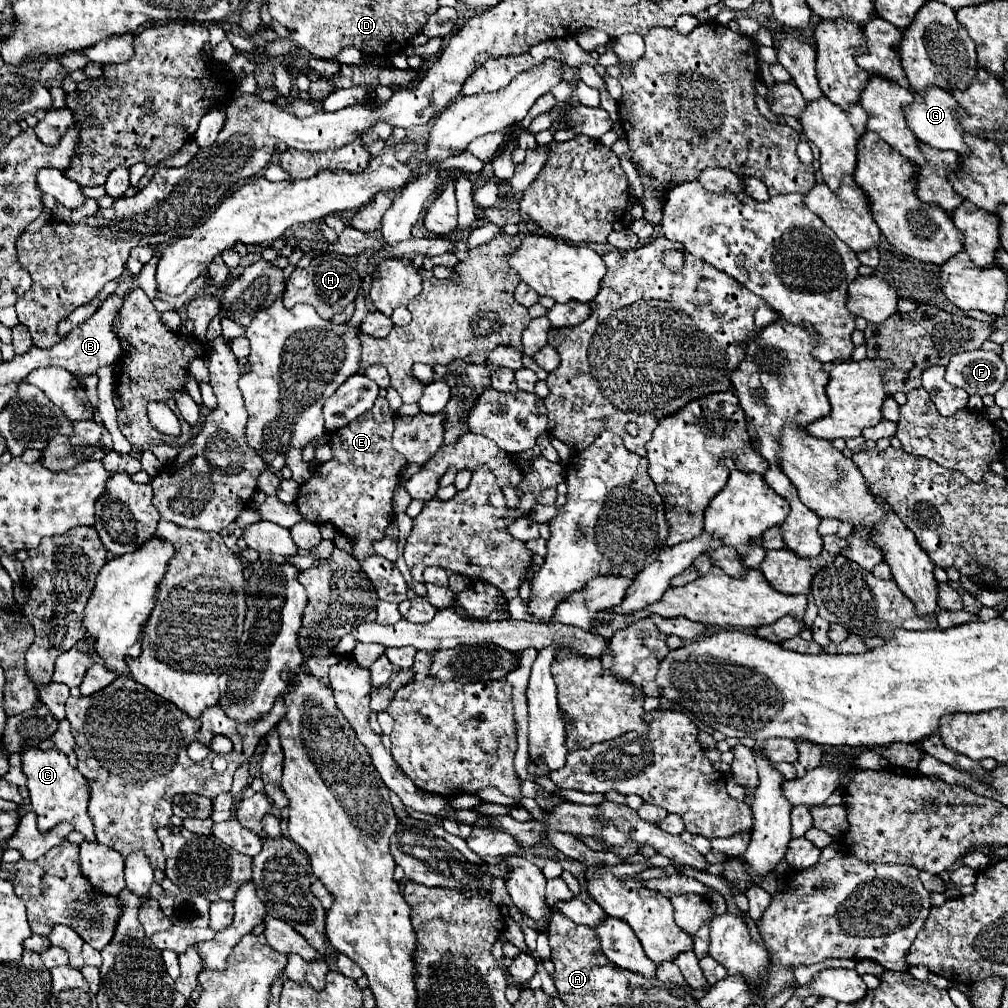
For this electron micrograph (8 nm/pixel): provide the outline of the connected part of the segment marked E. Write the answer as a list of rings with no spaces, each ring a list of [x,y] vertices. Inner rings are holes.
[[[379,397],[371,411],[331,433],[333,459],[319,465],[313,475],[301,485],[295,501],[297,509],[311,523],[333,523],[341,533],[353,541],[355,559],[363,561],[373,555],[371,543],[383,539],[385,527],[391,523],[393,489],[399,483],[399,475],[407,465],[405,457],[391,445],[395,411],[385,397]]]

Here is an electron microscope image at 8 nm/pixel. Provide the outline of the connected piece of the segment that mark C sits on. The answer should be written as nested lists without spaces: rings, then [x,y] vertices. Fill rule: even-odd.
[[[23,749],[23,773],[27,775],[27,787],[33,811],[37,813],[37,825],[41,833],[51,831],[55,825],[67,821],[75,827],[75,831],[83,833],[83,837],[95,843],[95,827],[87,813],[89,801],[89,781],[69,765],[67,755],[55,749],[41,751],[41,749]]]

